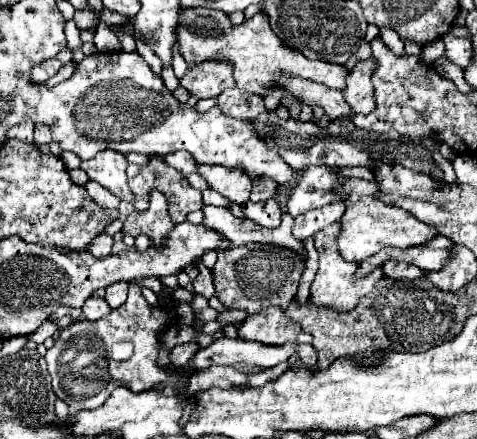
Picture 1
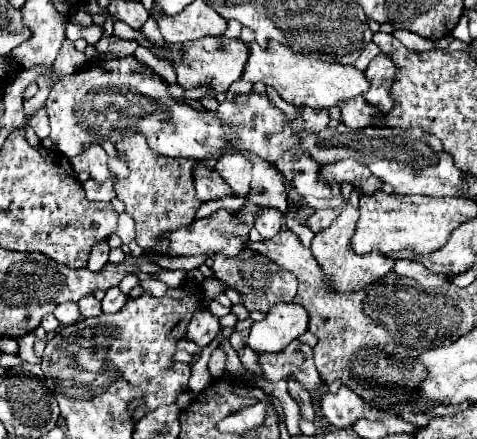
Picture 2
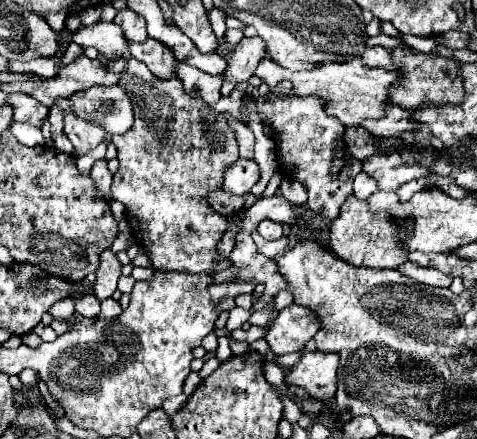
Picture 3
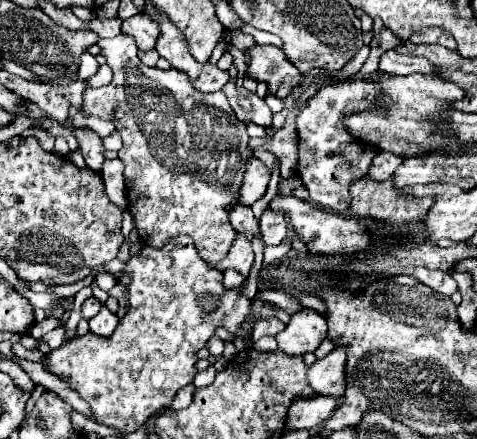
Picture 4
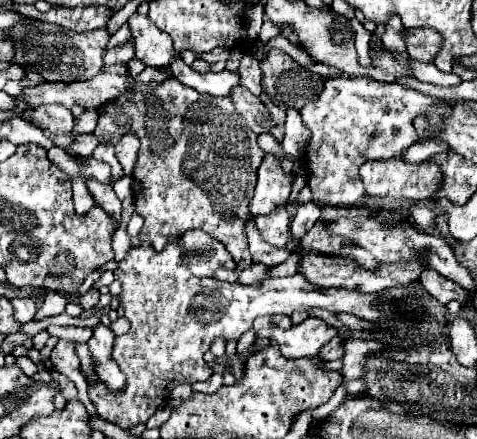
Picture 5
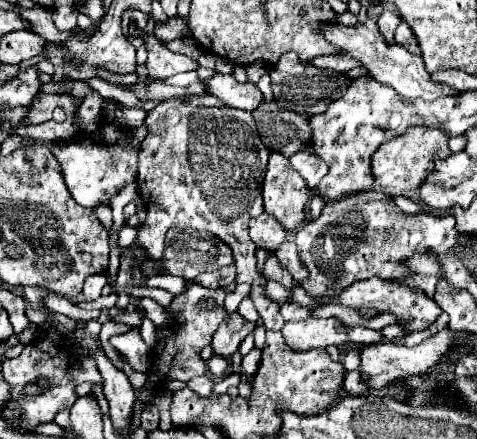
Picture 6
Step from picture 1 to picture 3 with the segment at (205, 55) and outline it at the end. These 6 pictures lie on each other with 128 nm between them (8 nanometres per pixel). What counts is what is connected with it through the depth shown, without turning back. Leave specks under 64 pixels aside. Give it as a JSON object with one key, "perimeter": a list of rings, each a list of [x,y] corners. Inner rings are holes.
{"perimeter":[[[354,58],[344,64],[320,64],[308,72],[290,72],[278,66],[272,60],[262,60],[256,76],[264,80],[268,86],[276,86],[282,80],[290,80],[294,84],[294,92],[298,96],[318,94],[328,96],[328,114],[336,116],[346,128],[354,126],[360,128],[362,120],[378,120],[384,116],[384,106],[390,102],[390,88],[398,82],[398,72],[384,72],[380,68],[368,68],[362,64],[360,58]]]}

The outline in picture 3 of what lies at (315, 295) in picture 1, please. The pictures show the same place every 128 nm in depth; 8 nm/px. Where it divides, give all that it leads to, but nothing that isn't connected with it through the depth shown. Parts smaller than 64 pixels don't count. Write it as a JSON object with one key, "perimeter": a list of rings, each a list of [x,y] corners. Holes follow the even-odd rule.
{"perimeter":[[[354,194],[342,206],[340,216],[334,220],[330,230],[330,246],[338,258],[344,258],[352,266],[364,268],[398,268],[408,260],[408,234],[394,224],[388,212],[372,212],[366,200],[358,200]]]}

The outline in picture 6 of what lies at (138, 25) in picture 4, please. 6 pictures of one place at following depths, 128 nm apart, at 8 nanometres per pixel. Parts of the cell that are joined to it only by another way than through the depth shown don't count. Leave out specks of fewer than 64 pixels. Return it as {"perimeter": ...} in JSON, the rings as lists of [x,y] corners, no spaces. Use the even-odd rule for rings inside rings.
{"perimeter":[[[130,26],[130,32],[134,36],[140,36],[144,40],[144,46],[148,48],[148,72],[152,80],[166,80],[178,72],[188,72],[188,70],[196,70],[198,62],[184,56],[184,54],[174,54],[170,52],[162,40],[158,40],[156,36],[146,36],[142,30]]]}

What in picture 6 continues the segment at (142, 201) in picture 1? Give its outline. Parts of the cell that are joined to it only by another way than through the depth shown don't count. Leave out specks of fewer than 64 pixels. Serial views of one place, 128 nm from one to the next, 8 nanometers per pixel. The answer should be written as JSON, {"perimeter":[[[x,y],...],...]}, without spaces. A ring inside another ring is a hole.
{"perimeter":[[[212,94],[204,96],[192,96],[186,100],[166,100],[158,104],[150,116],[146,118],[148,136],[142,142],[140,150],[140,168],[138,168],[138,186],[140,196],[146,206],[146,224],[138,232],[138,242],[144,246],[150,256],[156,260],[162,256],[164,248],[164,236],[170,226],[182,226],[182,228],[196,228],[212,232],[214,236],[220,236],[224,244],[228,244],[234,252],[234,264],[238,268],[236,282],[246,282],[254,286],[250,290],[250,298],[264,322],[266,330],[282,330],[284,318],[280,314],[280,306],[266,296],[266,280],[262,272],[256,268],[256,246],[252,244],[248,236],[248,222],[254,216],[260,216],[264,212],[262,204],[262,182],[266,174],[266,164],[270,150],[262,144],[254,118],[250,112],[240,112],[238,108],[228,108],[222,100],[218,100]]]}

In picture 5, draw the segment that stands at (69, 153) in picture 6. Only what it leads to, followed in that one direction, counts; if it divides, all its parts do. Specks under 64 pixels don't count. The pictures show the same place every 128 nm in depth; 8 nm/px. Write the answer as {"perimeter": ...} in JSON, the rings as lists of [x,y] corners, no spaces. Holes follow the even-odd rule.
{"perimeter":[[[92,156],[84,158],[80,164],[80,176],[84,180],[100,180],[100,182],[110,182],[110,164],[102,162],[102,160],[94,160]]]}

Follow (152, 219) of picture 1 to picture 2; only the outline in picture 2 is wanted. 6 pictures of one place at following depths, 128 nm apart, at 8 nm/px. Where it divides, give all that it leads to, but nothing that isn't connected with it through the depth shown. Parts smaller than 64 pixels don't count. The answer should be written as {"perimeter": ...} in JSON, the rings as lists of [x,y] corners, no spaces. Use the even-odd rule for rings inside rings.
{"perimeter":[[[120,214],[118,226],[116,226],[116,234],[120,236],[122,244],[128,244],[128,242],[134,240],[134,220],[128,214]]]}

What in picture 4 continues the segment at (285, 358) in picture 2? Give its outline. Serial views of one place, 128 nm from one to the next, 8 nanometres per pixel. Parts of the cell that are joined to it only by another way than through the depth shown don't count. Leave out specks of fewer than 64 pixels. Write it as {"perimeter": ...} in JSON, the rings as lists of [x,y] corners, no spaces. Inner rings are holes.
{"perimeter":[[[338,346],[326,358],[316,360],[308,368],[308,382],[316,394],[342,398],[346,390],[346,348]]]}

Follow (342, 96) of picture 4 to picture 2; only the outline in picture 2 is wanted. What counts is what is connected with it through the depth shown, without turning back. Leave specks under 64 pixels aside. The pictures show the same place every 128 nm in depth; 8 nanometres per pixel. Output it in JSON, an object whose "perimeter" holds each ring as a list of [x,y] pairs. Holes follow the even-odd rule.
{"perimeter":[[[132,56],[126,58],[112,58],[112,60],[102,60],[102,64],[94,64],[90,66],[90,70],[80,70],[74,72],[66,78],[62,78],[52,90],[50,96],[46,100],[46,112],[50,118],[50,128],[52,128],[52,140],[58,144],[58,150],[68,156],[74,158],[76,154],[80,154],[80,150],[84,148],[84,144],[94,144],[94,142],[102,142],[102,140],[110,140],[116,142],[120,140],[120,136],[134,136],[136,132],[144,132],[144,136],[148,136],[148,144],[154,152],[162,154],[162,156],[184,156],[184,158],[206,158],[208,154],[218,154],[228,146],[234,146],[240,154],[244,154],[246,158],[260,156],[266,162],[274,164],[278,168],[278,172],[284,176],[284,180],[292,182],[294,180],[294,188],[298,188],[298,194],[312,194],[316,198],[326,198],[330,200],[328,208],[338,208],[342,204],[342,198],[332,198],[328,184],[320,182],[320,168],[322,164],[316,162],[310,152],[304,152],[300,148],[300,138],[302,132],[318,132],[322,128],[328,126],[330,116],[328,112],[316,112],[312,108],[304,108],[302,110],[302,120],[304,126],[292,128],[292,120],[286,118],[286,114],[272,106],[272,102],[266,98],[264,92],[250,92],[248,96],[236,96],[234,100],[224,100],[220,104],[220,108],[216,112],[196,112],[190,106],[174,100],[172,96],[168,96],[166,92],[166,84],[160,76],[152,74],[150,70],[146,72],[138,72],[140,62],[136,62]]]}

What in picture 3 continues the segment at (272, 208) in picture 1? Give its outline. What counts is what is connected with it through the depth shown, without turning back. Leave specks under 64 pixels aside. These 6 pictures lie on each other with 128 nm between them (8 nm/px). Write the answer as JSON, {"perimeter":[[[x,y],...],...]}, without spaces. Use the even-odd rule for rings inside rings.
{"perimeter":[[[262,220],[262,222],[258,224],[258,232],[260,232],[260,236],[266,238],[266,240],[278,240],[278,238],[282,238],[282,234],[284,234],[282,224],[276,224],[276,222],[272,222],[272,220]]]}

